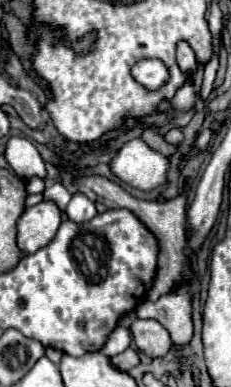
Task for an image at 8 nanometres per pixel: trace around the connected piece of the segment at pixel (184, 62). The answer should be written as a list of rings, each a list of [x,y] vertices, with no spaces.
[[[178,43],[178,65],[180,69],[184,69],[186,73],[192,73],[192,69],[196,69],[196,57],[194,51],[188,47],[188,43]]]

